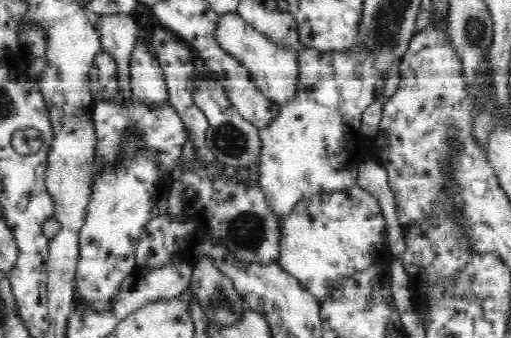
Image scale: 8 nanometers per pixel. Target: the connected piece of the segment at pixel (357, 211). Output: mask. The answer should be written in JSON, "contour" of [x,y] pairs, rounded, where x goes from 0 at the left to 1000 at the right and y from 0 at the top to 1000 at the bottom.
{"contour":[[[701,541],[593,589],[550,663],[546,707],[542,772],[550,793],[585,825],[585,837],[626,893],[683,822],[748,775],[763,749],[757,660],[742,595]]]}

